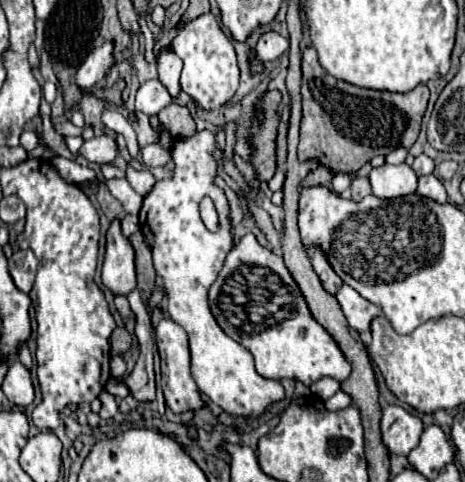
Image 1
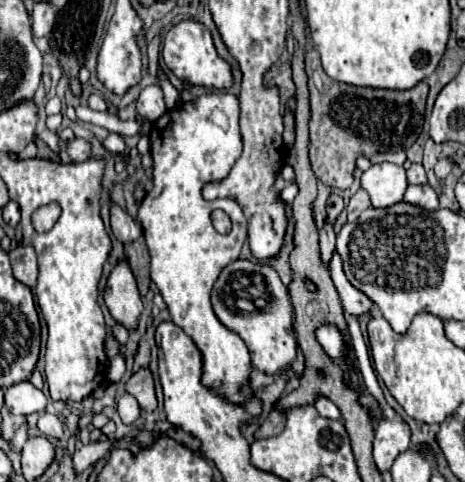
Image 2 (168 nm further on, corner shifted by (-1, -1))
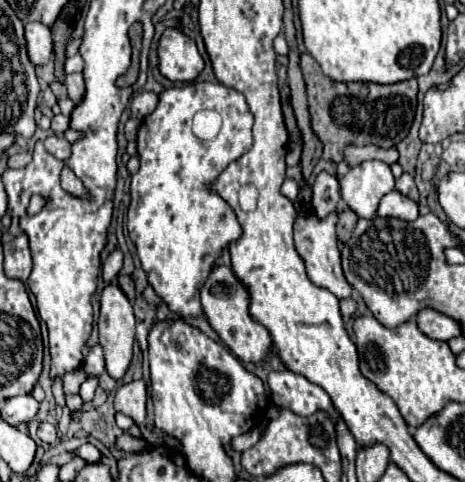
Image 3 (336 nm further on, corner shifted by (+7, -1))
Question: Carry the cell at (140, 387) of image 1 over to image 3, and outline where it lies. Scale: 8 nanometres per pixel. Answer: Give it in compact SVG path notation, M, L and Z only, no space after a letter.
M134 380L116 390L114 408L116 408L116 412L130 416L140 426L147 415L147 395L146 383L142 380Z

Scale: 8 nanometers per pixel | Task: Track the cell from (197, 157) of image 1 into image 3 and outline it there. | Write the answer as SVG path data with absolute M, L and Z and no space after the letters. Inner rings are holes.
M194 82L182 88L166 88L158 94L156 110L144 118L138 130L138 158L140 170L132 176L130 184L130 210L128 210L128 234L136 244L142 268L148 274L148 282L156 294L180 316L202 316L200 310L200 286L204 286L214 260L222 248L240 236L240 224L234 210L224 202L210 186L226 170L230 162L240 158L252 146L252 114L244 96L228 86L212 82ZM200 110L216 110L222 118L222 126L212 140L200 140L192 132L192 118Z

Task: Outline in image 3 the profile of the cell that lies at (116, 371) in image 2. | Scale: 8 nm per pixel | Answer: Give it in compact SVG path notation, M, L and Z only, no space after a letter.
M108 284L102 290L102 298L100 298L100 318L98 318L98 338L100 338L100 346L104 350L104 362L106 362L106 372L110 374L110 378L114 378L116 382L124 378L130 360L132 360L132 346L134 346L134 312L132 312L132 304L128 302L126 294L120 290L118 284Z

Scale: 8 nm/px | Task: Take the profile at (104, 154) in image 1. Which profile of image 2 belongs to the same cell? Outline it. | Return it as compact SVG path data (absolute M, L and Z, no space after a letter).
M74 138L66 144L66 154L72 158L72 162L84 162L92 154L90 142L86 142L84 138Z

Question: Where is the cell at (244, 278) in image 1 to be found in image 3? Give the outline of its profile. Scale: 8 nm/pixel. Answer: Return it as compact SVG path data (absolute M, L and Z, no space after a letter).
M216 266L210 272L208 280L200 288L200 300L208 324L242 362L260 362L270 352L272 338L264 326L248 318L248 290L244 290L244 286L236 282L236 276L228 266Z

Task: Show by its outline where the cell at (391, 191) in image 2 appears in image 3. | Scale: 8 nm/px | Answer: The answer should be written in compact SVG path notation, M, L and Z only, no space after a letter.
M366 160L340 178L340 196L358 218L374 218L380 198L390 190L394 190L394 176L382 160Z

